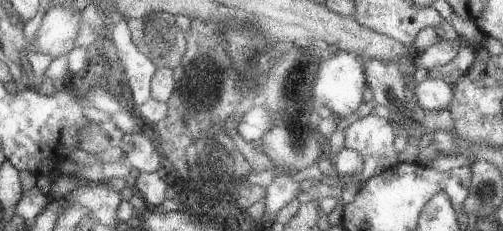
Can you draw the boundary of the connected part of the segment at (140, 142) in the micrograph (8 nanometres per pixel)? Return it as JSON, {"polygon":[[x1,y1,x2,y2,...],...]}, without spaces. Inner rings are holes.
{"polygon":[[125,133,120,143,120,149,125,154,126,162,139,173,160,172,159,154,153,142,145,136]]}

